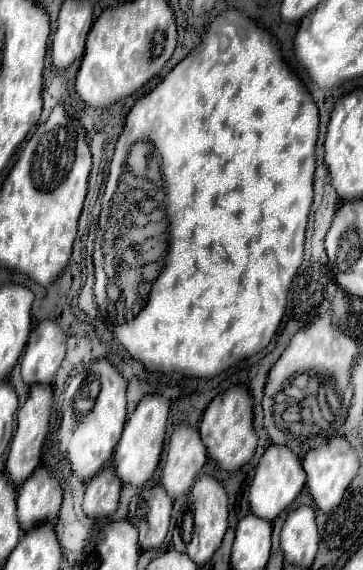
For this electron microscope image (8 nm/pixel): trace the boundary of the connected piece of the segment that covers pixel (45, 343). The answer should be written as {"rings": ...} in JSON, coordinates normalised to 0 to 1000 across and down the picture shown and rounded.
{"rings":[[[118,560],[102,567],[102,574],[85,581],[69,619],[58,626],[58,658],[63,668],[91,672],[124,672],[135,675],[179,630],[185,602],[174,577],[140,563]]]}

